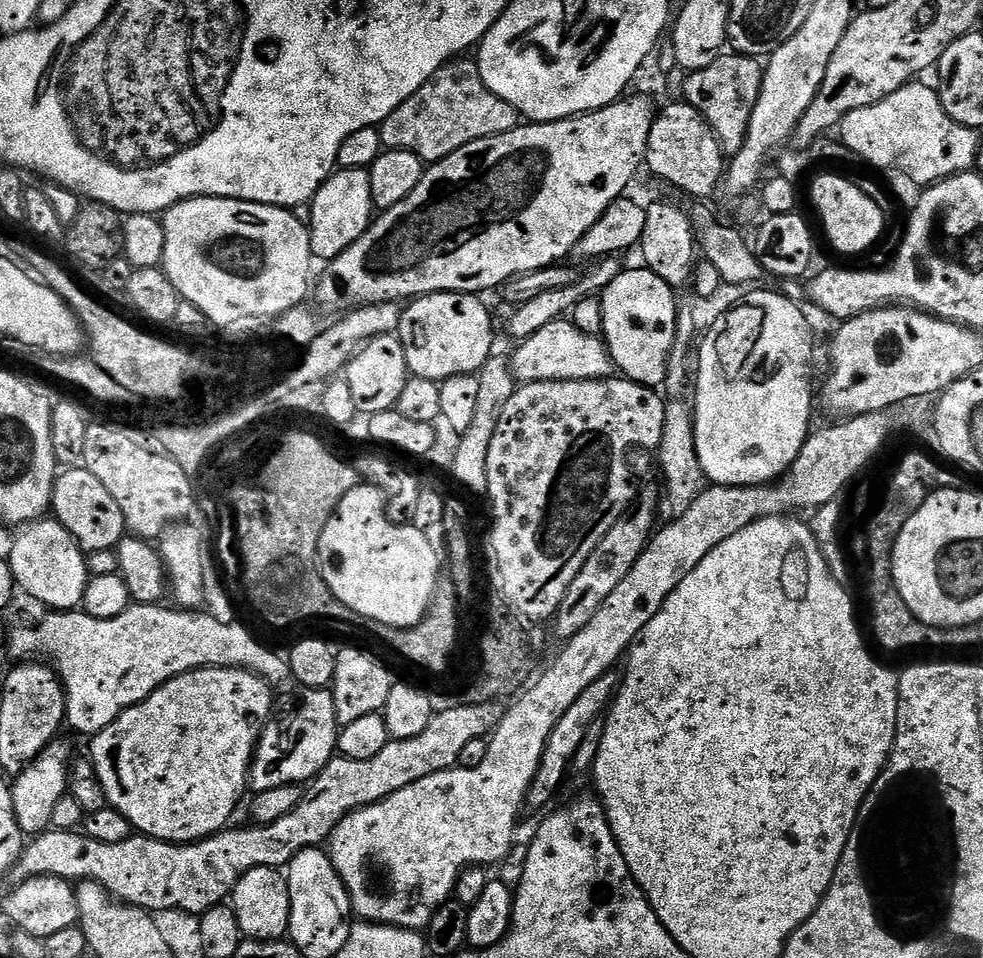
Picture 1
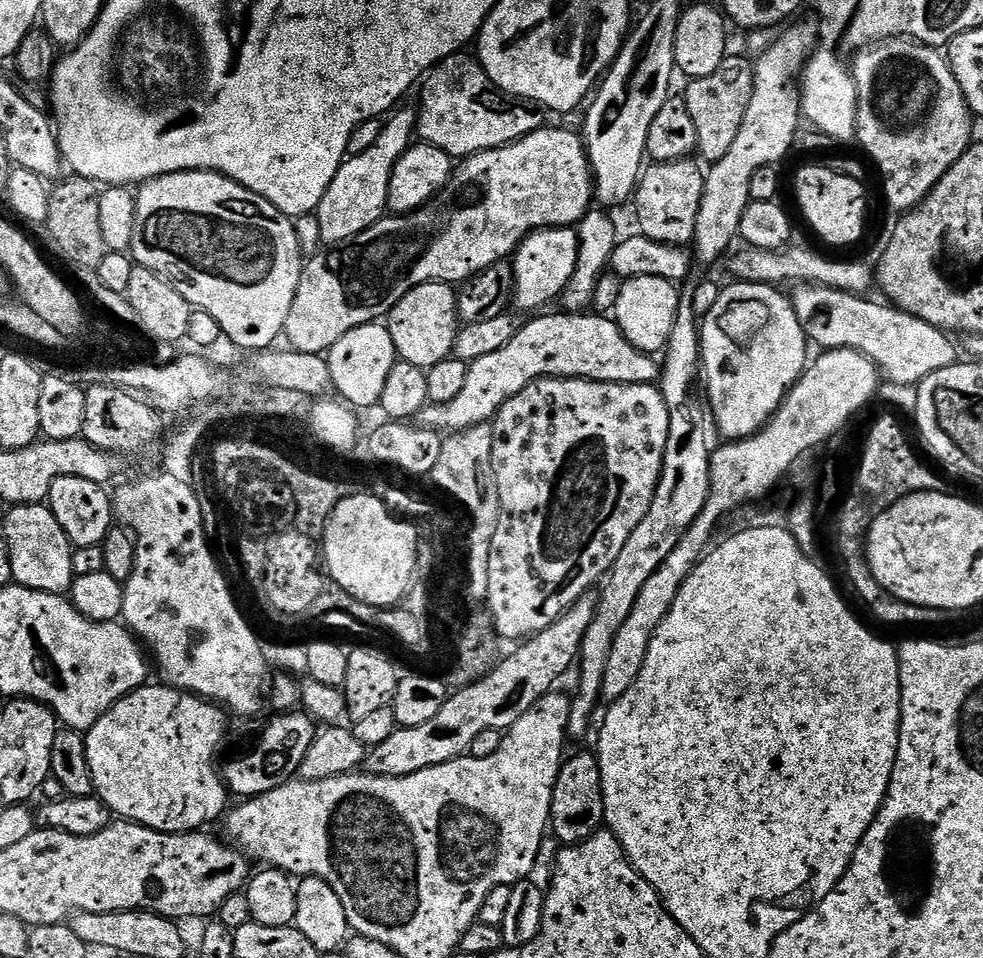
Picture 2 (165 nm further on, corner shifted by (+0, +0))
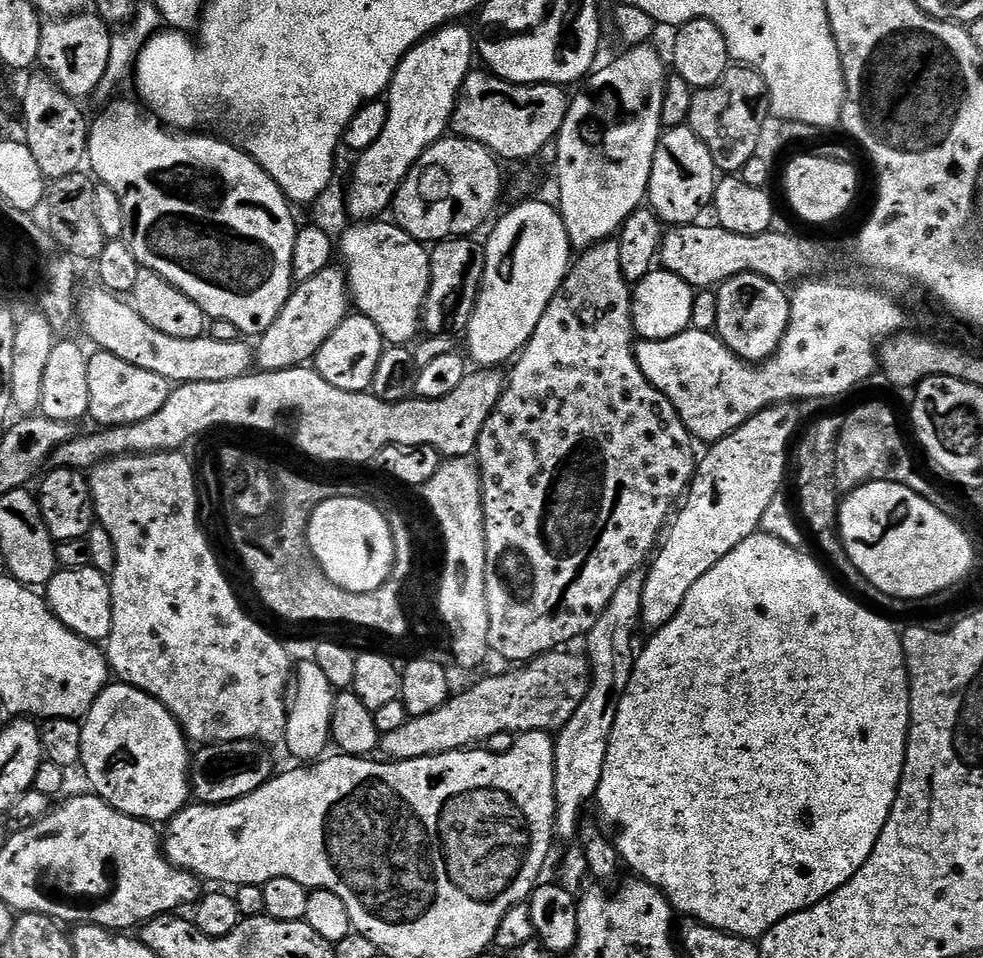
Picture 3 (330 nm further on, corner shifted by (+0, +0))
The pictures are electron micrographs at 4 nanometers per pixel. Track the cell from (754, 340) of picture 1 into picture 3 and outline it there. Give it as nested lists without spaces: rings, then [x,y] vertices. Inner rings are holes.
[[[742,273],[719,285],[716,296],[717,322],[714,331],[720,341],[735,356],[749,362],[759,362],[773,356],[790,322],[792,305],[789,293],[781,285],[756,273]]]

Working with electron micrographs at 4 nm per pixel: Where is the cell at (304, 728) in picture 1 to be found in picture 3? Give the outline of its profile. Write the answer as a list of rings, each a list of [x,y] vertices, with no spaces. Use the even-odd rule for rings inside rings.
[[[235,740],[197,747],[190,760],[190,792],[195,803],[225,804],[246,798],[246,794],[254,794],[258,786],[274,775],[268,752],[269,749],[259,740]]]

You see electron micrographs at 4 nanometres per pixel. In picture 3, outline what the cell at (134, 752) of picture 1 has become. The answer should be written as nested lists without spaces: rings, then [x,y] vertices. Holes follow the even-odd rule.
[[[123,682],[109,683],[107,688],[102,690],[102,694],[98,694],[98,698],[90,706],[90,710],[82,717],[80,726],[82,730],[82,754],[80,755],[80,764],[84,768],[83,775],[93,783],[92,791],[95,795],[100,796],[110,806],[114,806],[114,810],[118,810],[127,816],[133,816],[139,820],[149,822],[167,822],[189,803],[190,800],[190,747],[189,741],[186,739],[180,723],[172,717],[172,712],[166,710],[166,706],[162,706],[162,702],[158,702],[150,694],[146,694],[141,688],[135,688]]]

